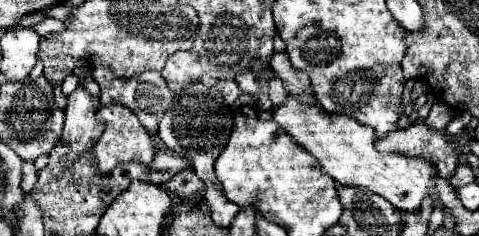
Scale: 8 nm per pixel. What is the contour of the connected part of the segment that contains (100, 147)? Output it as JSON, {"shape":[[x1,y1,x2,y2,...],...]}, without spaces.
{"shape":[[118,104,108,106,108,108,98,108,96,120,104,124,104,132,100,134,100,140,94,142,94,154,98,160,98,170,100,174,110,174,112,168,124,162,138,162,148,166,156,154,156,148,152,144,152,136,142,128,138,122,136,114,132,110,126,110]]}

